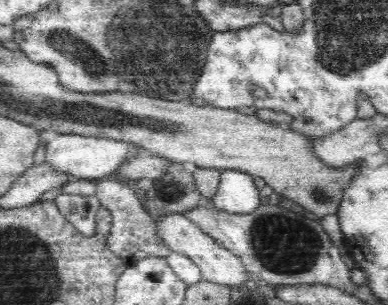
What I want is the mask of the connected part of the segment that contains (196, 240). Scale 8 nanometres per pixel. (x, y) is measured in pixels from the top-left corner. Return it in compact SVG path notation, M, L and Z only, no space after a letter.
M169 213L169 215L164 215L159 222L156 222L156 227L157 238L161 238L165 247L169 248L171 252L187 255L195 262L195 265L198 265L203 281L218 283L231 288L249 281L248 271L239 257L229 251L229 248L223 247L218 241L209 237L201 228L194 226L184 214Z

